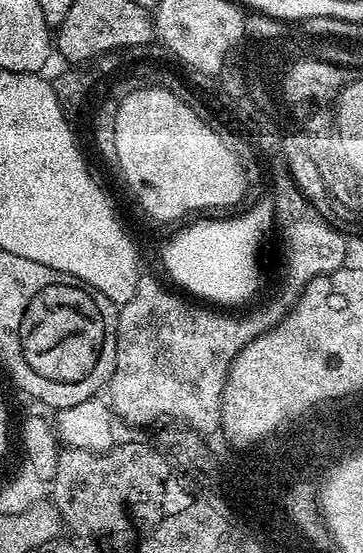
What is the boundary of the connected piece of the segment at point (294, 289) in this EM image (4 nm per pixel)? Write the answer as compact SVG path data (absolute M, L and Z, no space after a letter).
M286 223L287 276L278 281L277 287L280 288L265 301L264 307L256 307L245 315L223 315L223 310L196 301L187 303L188 299L183 294L175 290L167 291L158 280L141 278L134 297L130 297L130 301L119 308L116 317L116 368L106 388L115 418L132 427L148 427L158 422L163 415L180 415L181 421L189 423L187 426L197 432L205 433L211 427L215 428L220 421L220 397L224 393L224 383L228 380L228 370L232 368L238 353L247 343L270 330L272 319L276 319L276 315L280 315L288 303L296 303L310 280L319 275L328 275L331 267L340 263L343 254L340 239L332 231L320 228L312 231L312 227L312 223L296 223L296 227Z

